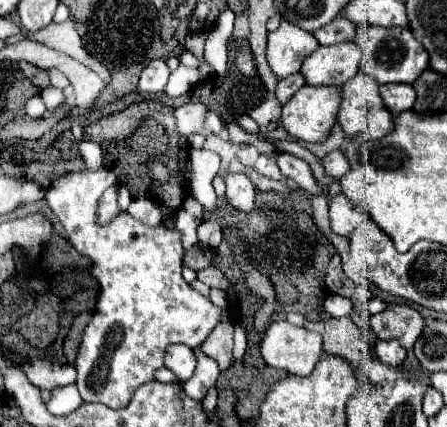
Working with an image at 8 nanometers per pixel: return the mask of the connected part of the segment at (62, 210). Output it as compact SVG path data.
M99 169L89 173L65 173L57 177L49 189L45 191L45 201L63 225L67 239L71 245L91 261L91 275L99 283L99 294L95 306L93 319L89 321L79 355L75 361L77 369L77 389L83 401L103 403L111 409L123 409L131 401L133 393L139 385L153 381L153 375L159 367L163 367L163 357L167 345L185 343L189 347L199 347L205 337L217 325L223 309L215 307L209 297L195 291L189 283L185 283L181 275L183 265L183 247L181 247L181 233L177 229L147 227L141 221L133 219L129 213L121 213L109 225L97 225L97 199L107 187L117 183L117 175L111 169Z

